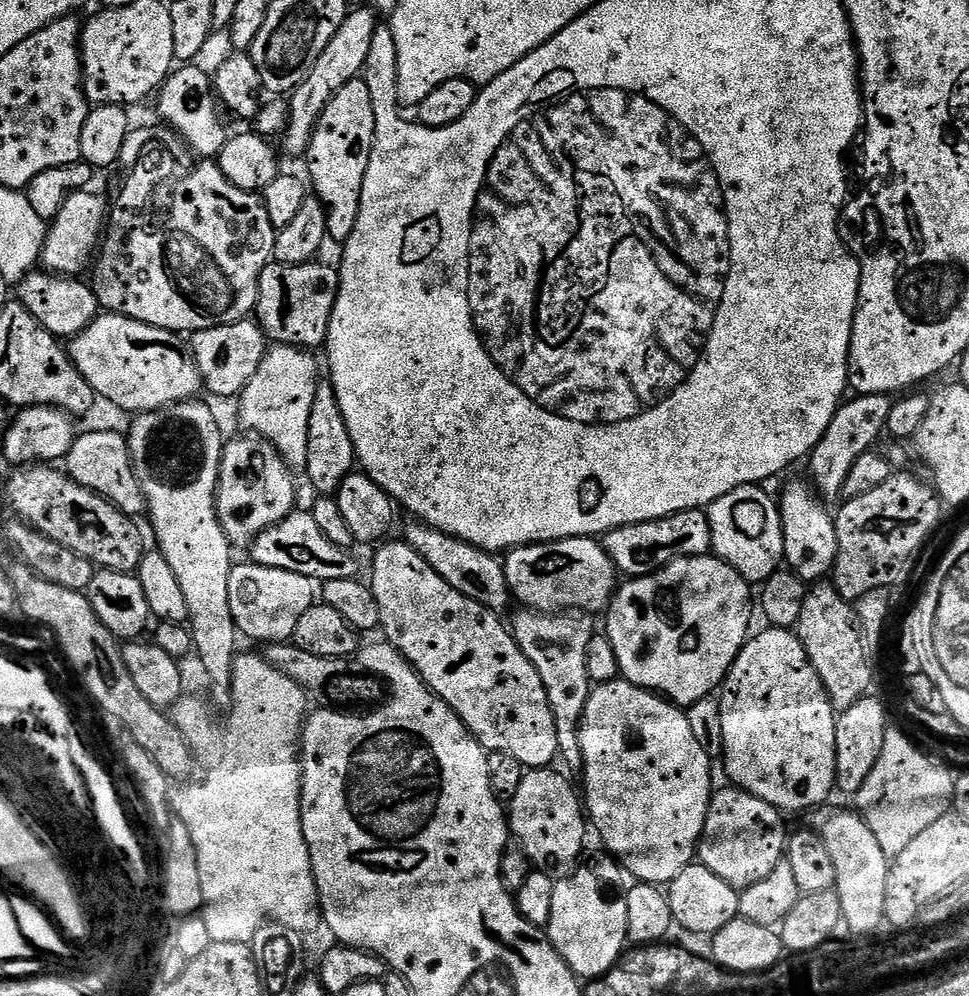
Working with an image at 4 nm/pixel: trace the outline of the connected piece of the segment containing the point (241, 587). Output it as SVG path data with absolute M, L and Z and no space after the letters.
M245 562L237 563L230 574L230 614L236 623L237 633L241 637L261 640L264 646L291 641L294 626L298 626L298 618L302 618L302 614L306 614L306 610L310 610L310 606L317 603L317 600L318 588L313 580L302 574L290 574L290 570Z

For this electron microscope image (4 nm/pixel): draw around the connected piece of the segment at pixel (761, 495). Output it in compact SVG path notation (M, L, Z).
M747 484L718 498L707 509L712 535L712 552L725 562L749 585L760 586L784 564L784 531L780 505L764 493L763 487Z

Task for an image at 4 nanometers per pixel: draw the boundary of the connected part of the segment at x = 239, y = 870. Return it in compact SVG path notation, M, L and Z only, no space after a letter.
M240 654L237 655L232 667L232 691L230 693L232 713L229 714L224 729L216 728L211 714L208 713L207 706L202 701L195 700L191 694L175 701L174 707L171 709L170 719L172 723L183 734L191 755L198 761L199 767L200 764L204 767L204 777L197 784L185 783L183 785L185 788L177 796L175 793L174 816L175 819L184 823L186 830L190 830L190 838L194 842L194 850L198 858L198 874L202 878L202 898L204 899L202 915L206 927L210 929L210 938L214 942L242 942L251 945L258 922L263 920L273 924L281 924L301 934L309 934L308 932L314 931L316 927L321 927L322 913L318 907L316 879L312 877L312 859L310 858L310 850L306 846L306 838L302 834L302 818L300 817L300 741L304 731L304 721L310 712L307 698L309 699L305 689L301 688L298 682L291 680L276 665L268 663L263 655L244 656L244 654Z

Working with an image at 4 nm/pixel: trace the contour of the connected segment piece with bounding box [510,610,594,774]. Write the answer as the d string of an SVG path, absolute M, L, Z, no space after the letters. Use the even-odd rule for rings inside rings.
M520 610L516 621L510 624L510 631L516 638L516 645L526 654L526 658L538 670L544 689L554 714L554 734L558 734L558 756L569 773L583 773L582 742L580 723L586 710L588 695L592 693L593 683L586 670L586 650L594 635L591 615L582 612L562 612L545 614L531 610Z

